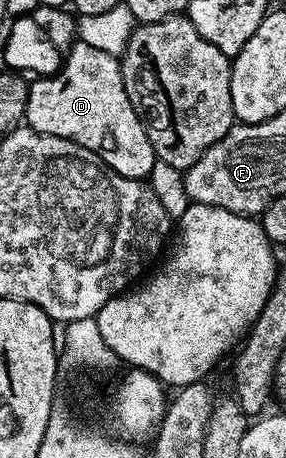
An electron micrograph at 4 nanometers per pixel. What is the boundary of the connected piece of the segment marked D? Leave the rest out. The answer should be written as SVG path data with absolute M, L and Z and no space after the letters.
M81 42L69 45L60 71L53 76L35 79L30 85L30 97L26 107L25 123L49 136L59 136L71 140L92 154L96 154L102 163L124 178L146 180L154 169L156 157L154 147L146 133L146 126L138 116L138 111L128 98L128 90L124 90L122 66L119 57L108 54L104 50L96 50L96 46L88 46Z

